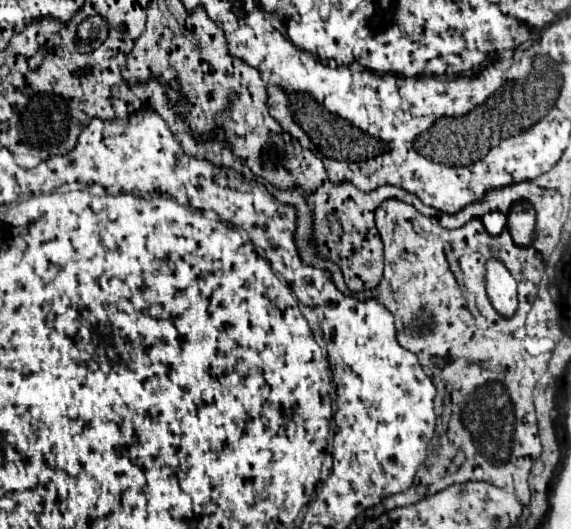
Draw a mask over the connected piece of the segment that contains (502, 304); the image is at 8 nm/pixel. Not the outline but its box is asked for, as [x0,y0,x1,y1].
[487,259,517,317]

